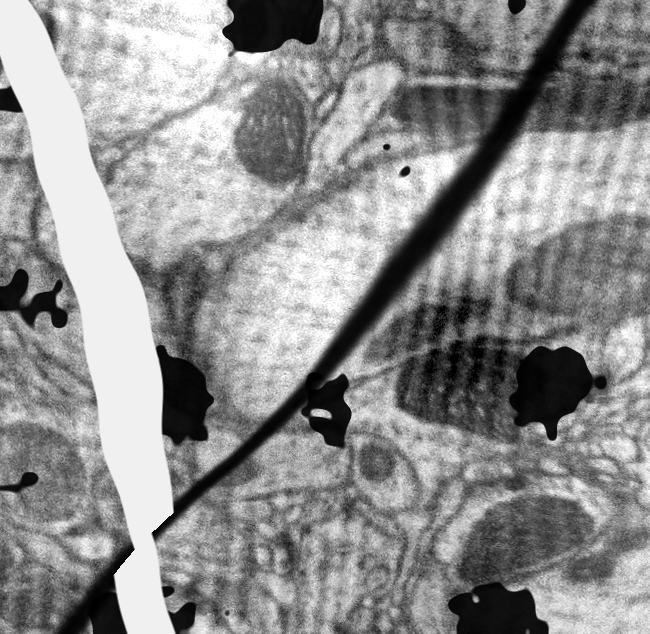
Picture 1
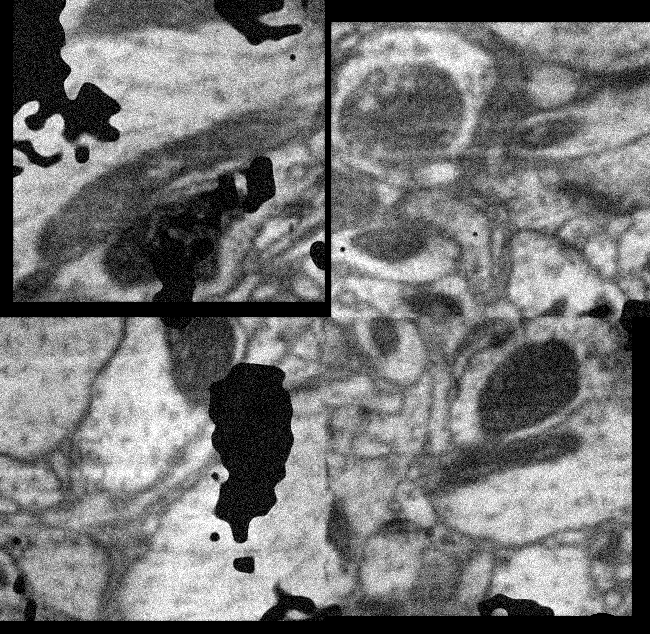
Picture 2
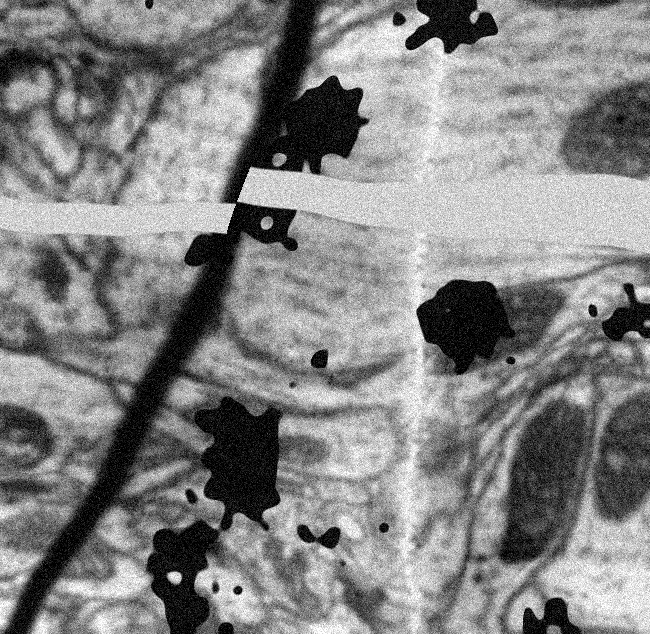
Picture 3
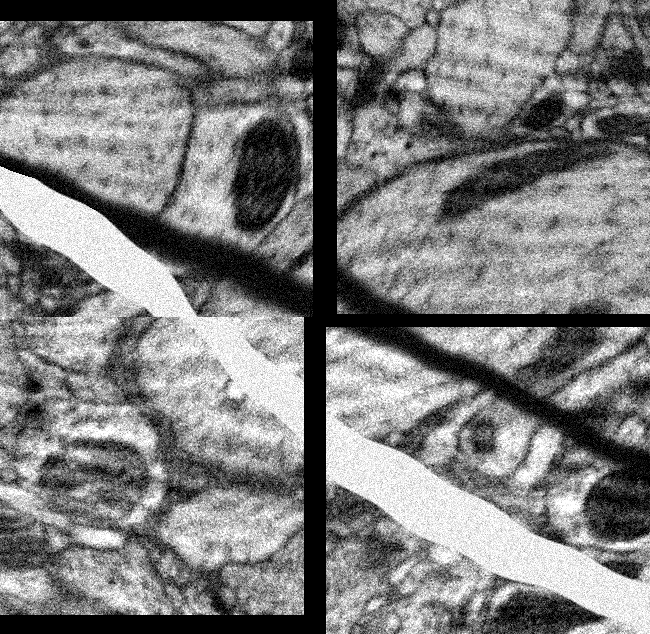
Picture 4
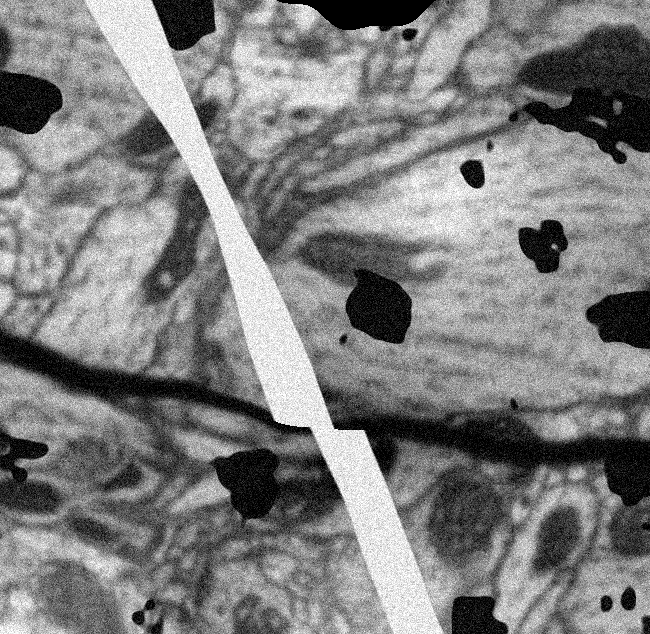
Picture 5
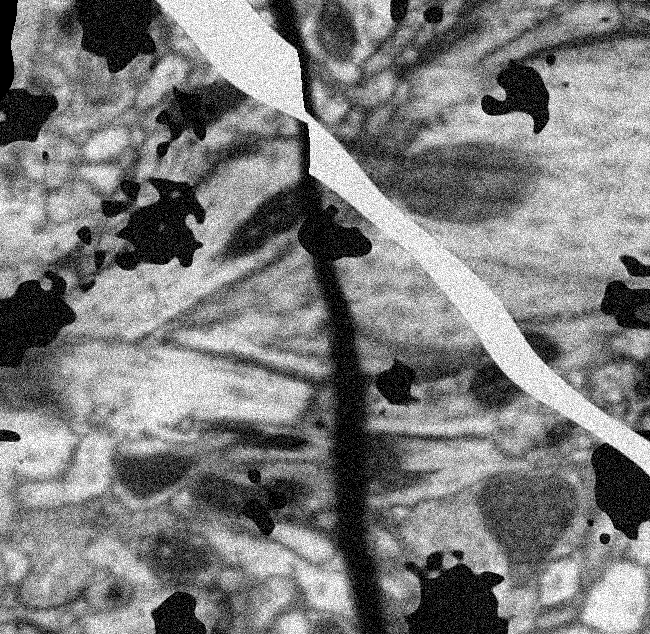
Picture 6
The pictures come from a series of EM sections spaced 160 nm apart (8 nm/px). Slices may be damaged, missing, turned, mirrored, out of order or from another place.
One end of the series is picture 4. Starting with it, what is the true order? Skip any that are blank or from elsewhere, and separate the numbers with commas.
4, 2, 1, 3, 5, 6

